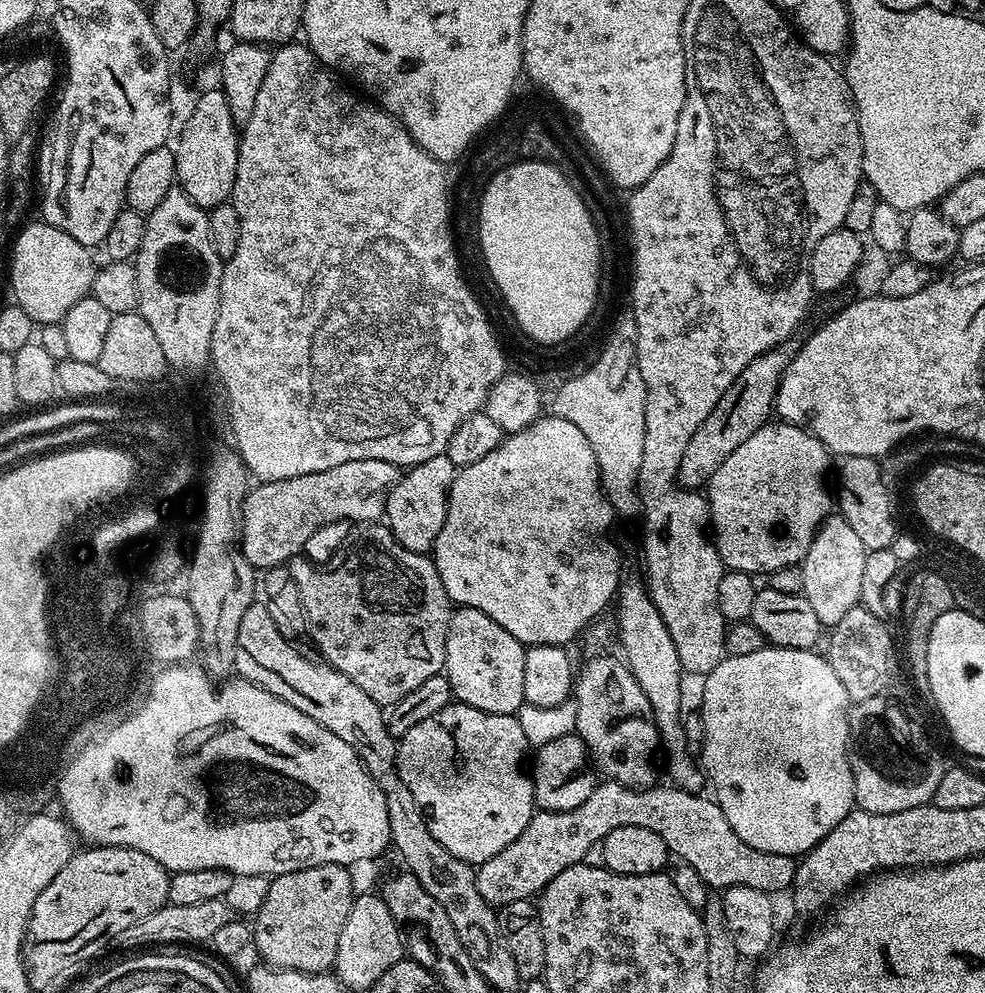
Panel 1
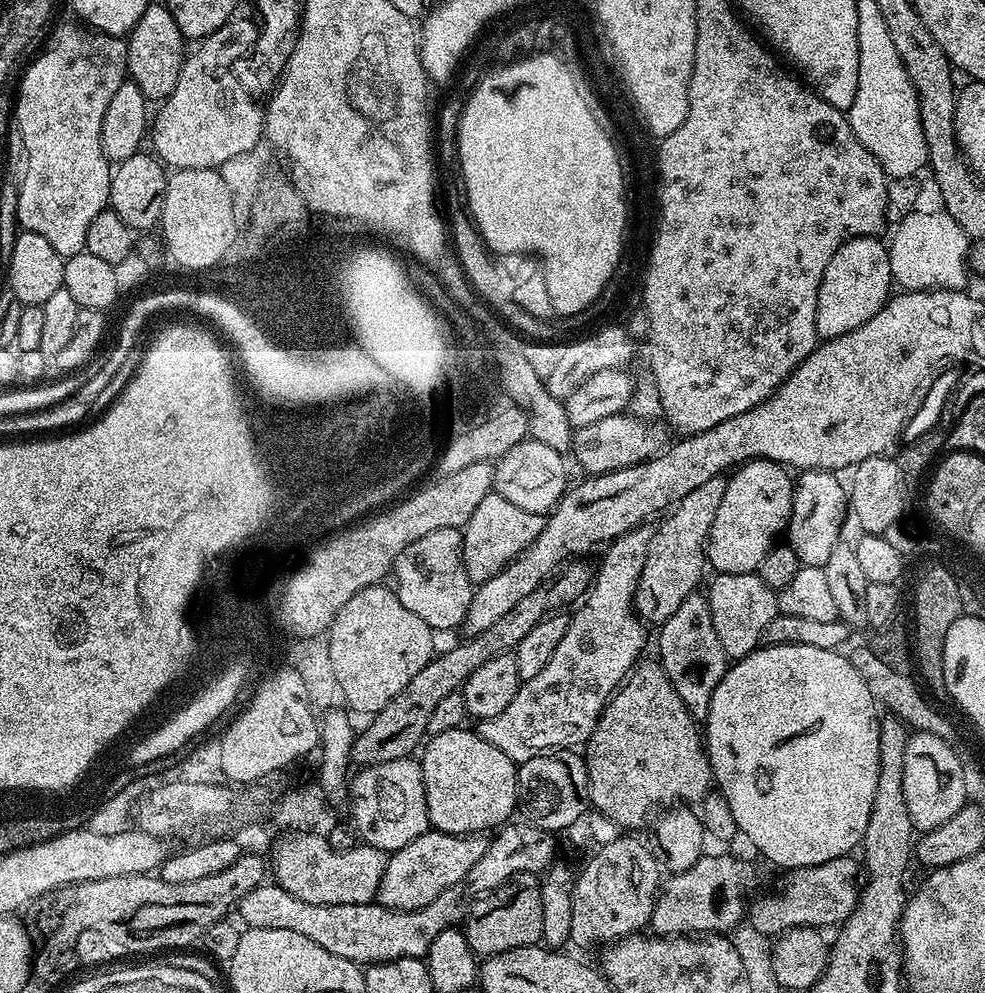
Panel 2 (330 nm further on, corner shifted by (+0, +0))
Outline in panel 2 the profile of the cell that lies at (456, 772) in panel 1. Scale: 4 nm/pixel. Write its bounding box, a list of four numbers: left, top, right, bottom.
[418,726,518,836]

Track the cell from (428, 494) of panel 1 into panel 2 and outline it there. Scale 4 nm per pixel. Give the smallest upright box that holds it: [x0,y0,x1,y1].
[394,529,474,633]

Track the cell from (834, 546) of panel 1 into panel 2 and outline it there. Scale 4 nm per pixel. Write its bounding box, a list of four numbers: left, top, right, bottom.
[786,468,850,568]

